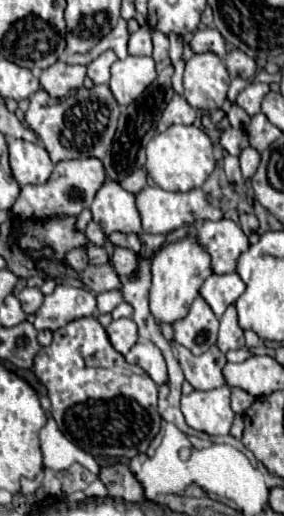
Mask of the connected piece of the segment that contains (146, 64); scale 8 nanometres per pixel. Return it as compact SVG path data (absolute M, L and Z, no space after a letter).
M125 57L113 63L109 87L119 105L133 103L157 77L153 57Z

